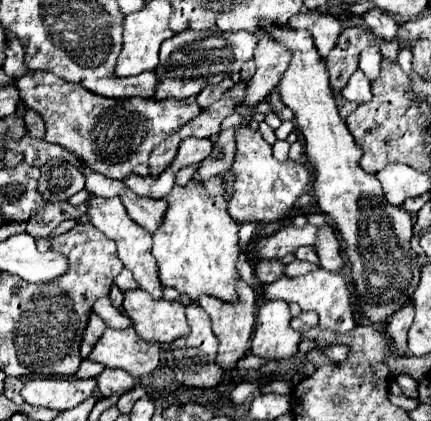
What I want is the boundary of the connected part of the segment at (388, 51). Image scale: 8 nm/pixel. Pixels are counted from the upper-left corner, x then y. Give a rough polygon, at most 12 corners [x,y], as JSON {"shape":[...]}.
{"shape":[[384,41],[379,49],[384,58],[397,61],[399,44]]}

